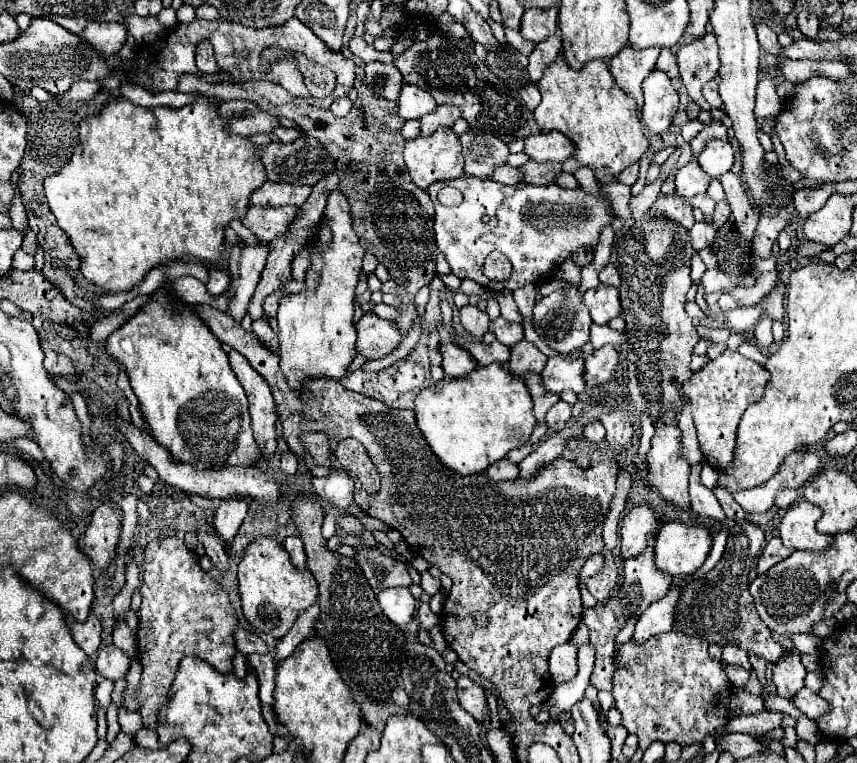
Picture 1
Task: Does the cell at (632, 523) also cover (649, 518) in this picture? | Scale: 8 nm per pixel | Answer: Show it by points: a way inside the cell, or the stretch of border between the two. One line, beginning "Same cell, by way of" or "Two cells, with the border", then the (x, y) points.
Same cell, by way of (640, 522)

